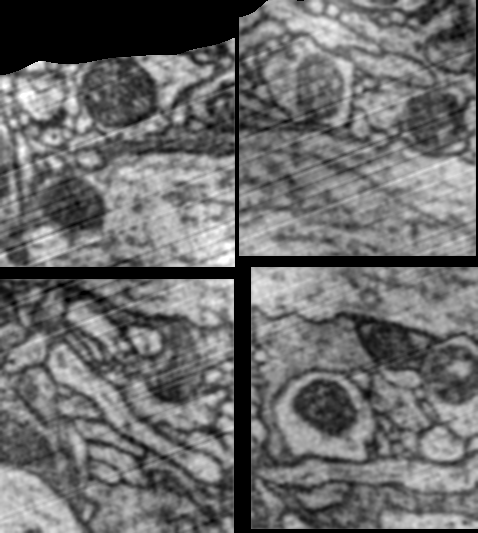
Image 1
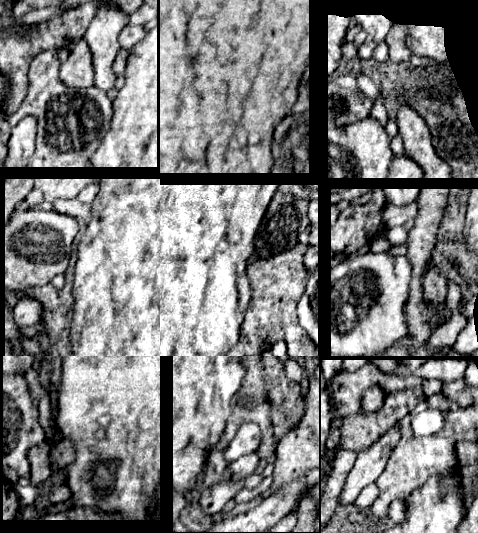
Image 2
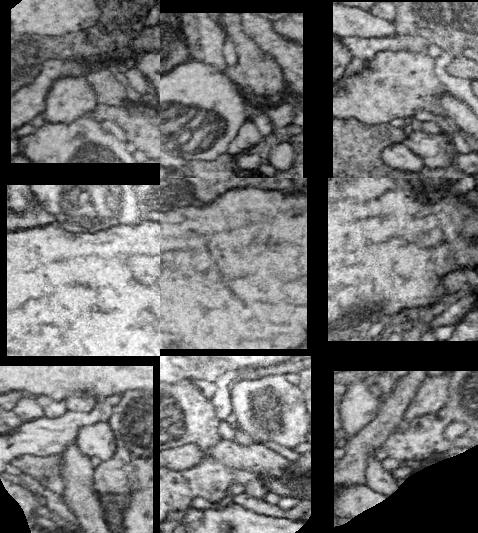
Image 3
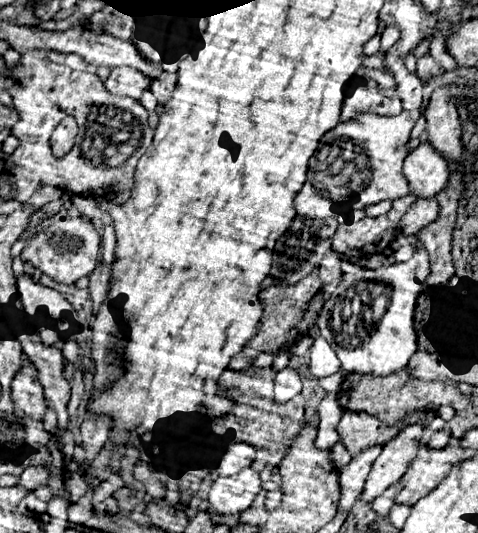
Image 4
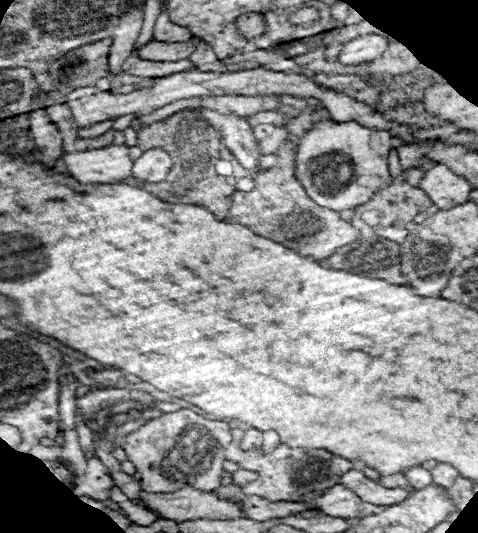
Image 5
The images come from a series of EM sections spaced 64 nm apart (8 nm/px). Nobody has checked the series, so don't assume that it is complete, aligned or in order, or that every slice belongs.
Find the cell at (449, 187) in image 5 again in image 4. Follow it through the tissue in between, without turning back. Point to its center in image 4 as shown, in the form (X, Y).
(427, 170)

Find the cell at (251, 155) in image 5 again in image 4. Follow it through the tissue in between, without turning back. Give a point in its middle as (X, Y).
(310, 488)

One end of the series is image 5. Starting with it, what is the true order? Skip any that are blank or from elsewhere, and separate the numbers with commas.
5, 1, 2, 3, 4

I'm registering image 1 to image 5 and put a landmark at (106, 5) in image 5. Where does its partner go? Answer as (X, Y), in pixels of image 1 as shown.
(32, 466)

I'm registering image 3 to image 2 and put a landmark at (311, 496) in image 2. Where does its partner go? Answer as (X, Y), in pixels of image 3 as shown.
(421, 72)

